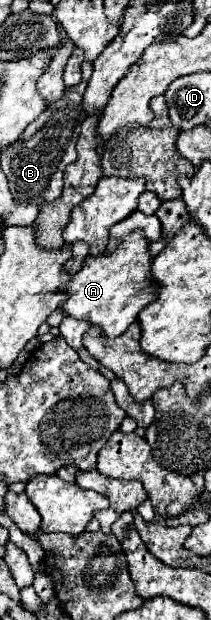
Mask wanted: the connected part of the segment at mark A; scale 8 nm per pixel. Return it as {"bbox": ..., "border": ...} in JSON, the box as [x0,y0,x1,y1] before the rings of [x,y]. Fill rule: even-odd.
{"bbox":[62,233,160,337],"border":[[[130,233],[110,255],[88,255],[82,269],[66,285],[68,299],[62,309],[70,317],[88,319],[92,325],[102,327],[106,337],[122,335],[122,331],[138,319],[138,313],[156,301],[160,293],[152,277],[152,259],[154,255],[150,253],[150,241],[146,241],[140,233]]]}

